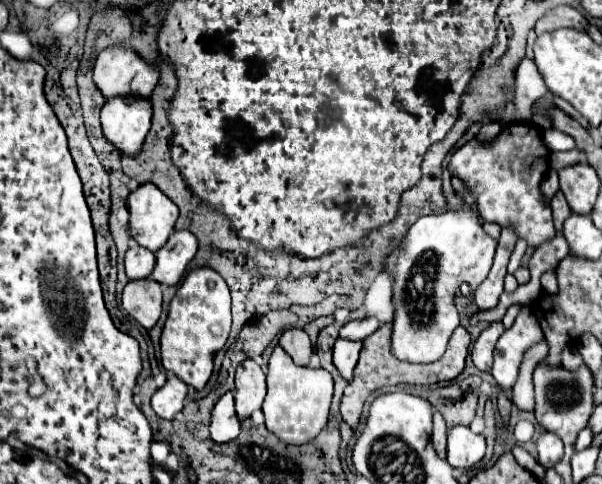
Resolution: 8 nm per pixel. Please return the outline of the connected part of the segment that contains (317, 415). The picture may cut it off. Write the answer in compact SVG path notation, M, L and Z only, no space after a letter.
M276 347L268 361L266 379L268 395L264 399L262 411L268 431L272 431L276 437L280 437L280 441L290 445L304 445L306 441L312 441L328 423L334 393L332 375L326 369L298 367L282 347Z

